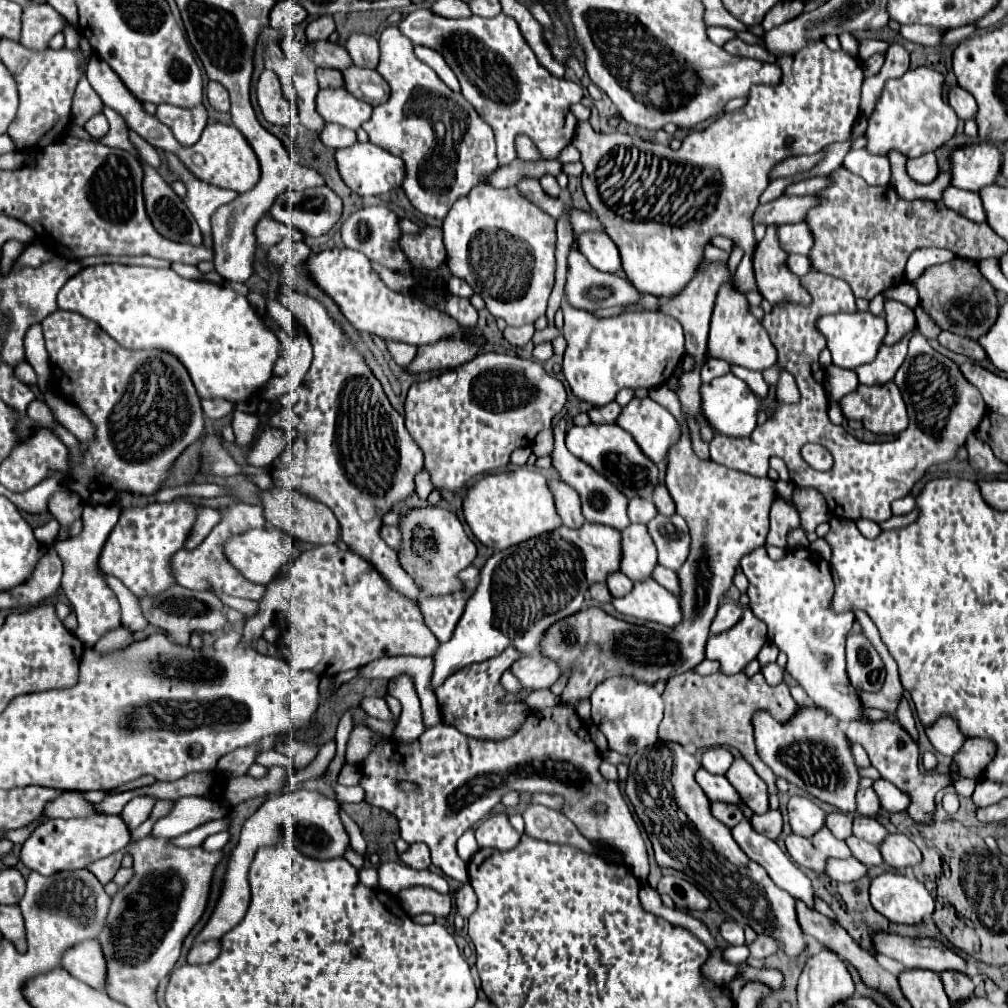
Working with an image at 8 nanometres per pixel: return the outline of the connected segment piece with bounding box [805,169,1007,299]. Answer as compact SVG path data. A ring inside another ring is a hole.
M847 169L831 173L831 185L817 193L823 201L807 213L807 223L815 237L809 253L813 267L847 281L855 297L873 299L905 277L907 257L921 247L949 249L957 257L975 261L1007 253L1007 243L995 235L987 223L969 221L951 209L939 209L931 201L903 201L891 185L871 187Z

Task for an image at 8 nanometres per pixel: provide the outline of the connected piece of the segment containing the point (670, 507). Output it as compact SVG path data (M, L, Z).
M657 485L655 487L655 493L653 493L653 503L657 507L657 511L661 515L673 515L675 513L675 503L667 491L665 485Z

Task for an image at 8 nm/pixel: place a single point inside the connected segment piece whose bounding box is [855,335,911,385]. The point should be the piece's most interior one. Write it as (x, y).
(882, 370)

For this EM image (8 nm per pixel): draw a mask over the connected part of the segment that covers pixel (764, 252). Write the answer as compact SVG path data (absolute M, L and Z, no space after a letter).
M769 225L765 237L757 243L755 253L753 253L753 269L755 269L755 279L757 279L757 289L759 293L771 303L771 305L781 305L781 303L811 303L809 291L801 285L801 279L789 271L787 267L787 251L779 245L779 235L777 235L779 225Z

